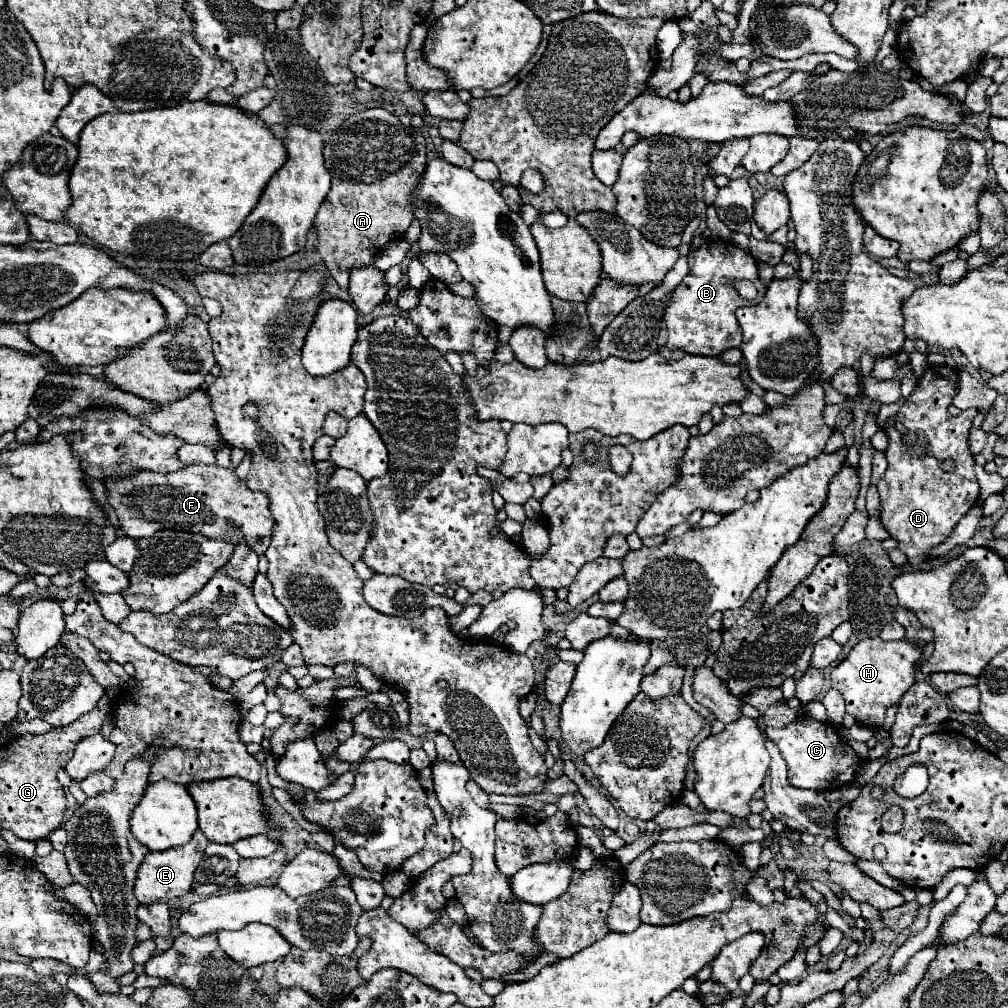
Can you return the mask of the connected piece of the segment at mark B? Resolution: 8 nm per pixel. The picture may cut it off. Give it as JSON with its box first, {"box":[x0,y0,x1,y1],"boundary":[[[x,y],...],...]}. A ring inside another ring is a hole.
{"box":[663,240,765,356],"boundary":[[[705,240],[699,248],[691,248],[689,256],[689,274],[673,290],[671,300],[667,302],[663,322],[669,332],[667,348],[683,348],[687,354],[699,356],[719,356],[723,350],[739,348],[741,328],[735,318],[739,306],[751,306],[753,300],[743,300],[735,290],[735,282],[751,280],[757,288],[757,298],[765,296],[765,286],[759,280],[755,260],[749,252],[743,252],[733,242],[725,240]]]}

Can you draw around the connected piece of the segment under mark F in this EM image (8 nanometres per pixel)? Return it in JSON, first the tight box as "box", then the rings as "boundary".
{"box":[103,464,273,554],"boundary":[[[189,464],[187,468],[171,474],[141,470],[131,478],[105,478],[103,484],[107,488],[107,500],[119,518],[119,528],[131,538],[153,536],[157,530],[171,528],[171,530],[187,530],[203,536],[229,538],[235,544],[239,540],[245,540],[251,546],[251,550],[255,550],[257,554],[263,554],[269,546],[271,528],[273,528],[273,518],[269,514],[269,498],[267,494],[251,492],[231,468],[221,468],[217,464]]]}

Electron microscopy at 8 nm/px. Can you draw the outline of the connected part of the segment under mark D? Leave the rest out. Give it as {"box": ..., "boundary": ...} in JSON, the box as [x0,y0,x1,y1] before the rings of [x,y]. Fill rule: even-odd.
{"box":[877,366,979,566],"boundary":[[[929,366],[913,394],[901,406],[899,414],[885,426],[889,436],[889,448],[885,452],[889,466],[877,484],[881,498],[879,518],[889,536],[897,540],[899,550],[907,556],[911,566],[919,566],[933,558],[933,548],[951,536],[955,524],[979,498],[979,486],[973,474],[975,460],[967,446],[971,422],[979,410],[967,410],[959,416],[951,416],[947,408],[955,396],[955,388],[955,370],[947,366]],[[895,422],[901,422],[905,428],[901,432],[895,430]],[[947,460],[955,464],[951,472],[941,468]]]}

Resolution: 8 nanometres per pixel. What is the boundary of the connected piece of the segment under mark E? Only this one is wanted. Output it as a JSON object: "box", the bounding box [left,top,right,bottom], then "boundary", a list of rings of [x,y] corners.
{"box":[135,828,209,904],"boundary":[[[197,828],[193,838],[185,846],[171,848],[165,852],[149,852],[145,856],[145,862],[137,870],[137,882],[135,882],[137,900],[141,904],[149,904],[149,902],[157,902],[157,900],[169,902],[171,898],[177,898],[177,896],[189,892],[193,888],[193,874],[203,858],[207,844],[209,844],[207,836]]]}

